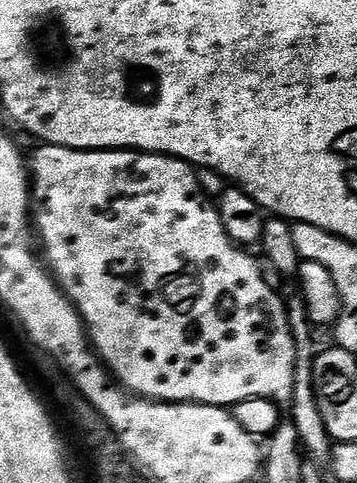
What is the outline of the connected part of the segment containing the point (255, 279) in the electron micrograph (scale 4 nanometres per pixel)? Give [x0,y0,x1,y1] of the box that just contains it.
[29,144,295,406]

